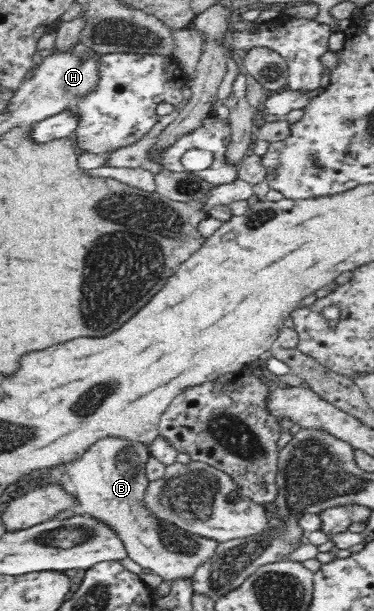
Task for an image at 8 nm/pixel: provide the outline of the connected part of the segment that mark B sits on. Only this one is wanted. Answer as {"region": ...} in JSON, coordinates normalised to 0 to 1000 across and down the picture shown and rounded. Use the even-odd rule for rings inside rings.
{"region":[[[310,712],[278,715],[182,761],[182,781],[203,794],[206,823],[222,840],[299,861],[340,892],[350,917],[449,951],[511,953],[524,933],[578,910],[588,887],[422,854],[385,833],[377,820],[398,786],[388,761],[401,746],[404,738],[385,723]]]}

